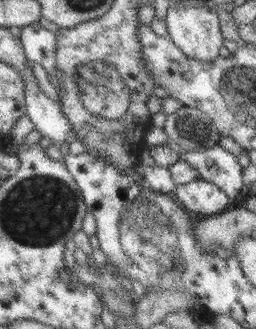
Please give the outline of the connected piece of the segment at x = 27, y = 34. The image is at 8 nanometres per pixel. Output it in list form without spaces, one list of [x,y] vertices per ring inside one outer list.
[[[38,22],[21,28],[18,38],[23,54],[28,62],[39,64],[45,69],[47,77],[56,77],[55,70],[55,34],[42,28]]]

